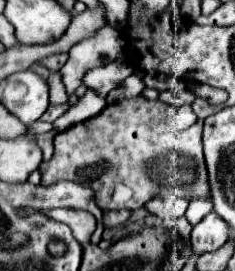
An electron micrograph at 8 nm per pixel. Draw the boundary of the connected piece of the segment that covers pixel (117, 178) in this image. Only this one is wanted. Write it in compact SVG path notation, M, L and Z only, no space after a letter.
M141 94L113 102L97 116L53 138L53 156L39 166L41 182L79 182L95 192L99 204L113 204L113 210L137 210L153 196L207 198L211 190L201 148L203 122L197 120L191 128L177 130L173 116L173 106L147 100Z

